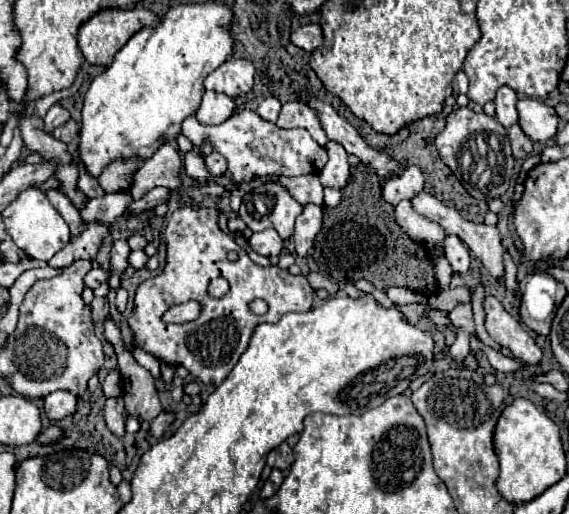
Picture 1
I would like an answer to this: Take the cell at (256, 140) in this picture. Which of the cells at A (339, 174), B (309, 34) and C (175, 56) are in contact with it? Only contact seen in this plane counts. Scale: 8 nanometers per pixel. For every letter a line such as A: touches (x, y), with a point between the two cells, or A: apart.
A: touches (326, 161)
B: apart
C: touches (183, 120)

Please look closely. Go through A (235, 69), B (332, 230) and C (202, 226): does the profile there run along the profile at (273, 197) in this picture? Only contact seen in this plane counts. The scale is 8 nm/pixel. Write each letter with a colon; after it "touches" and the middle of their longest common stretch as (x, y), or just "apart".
A: apart
B: apart
C: apart

